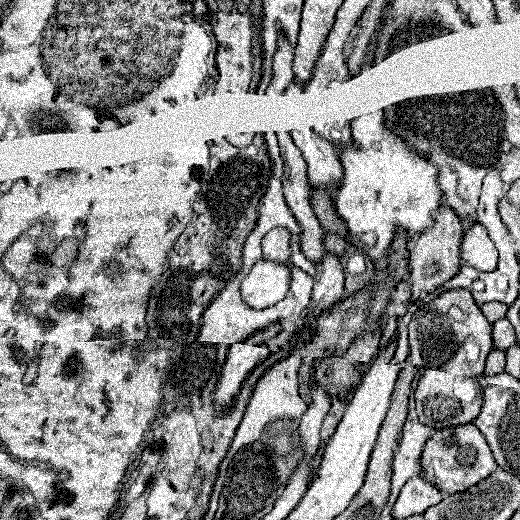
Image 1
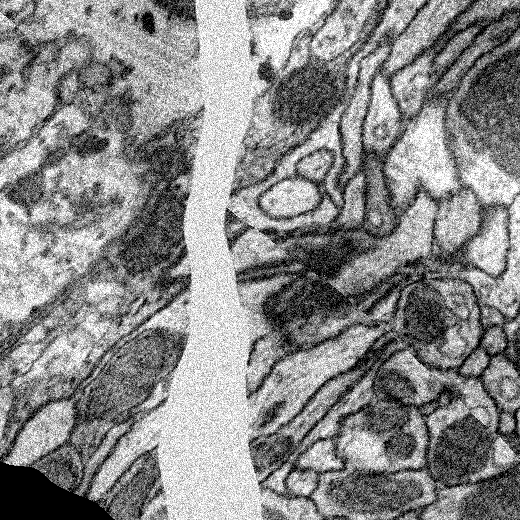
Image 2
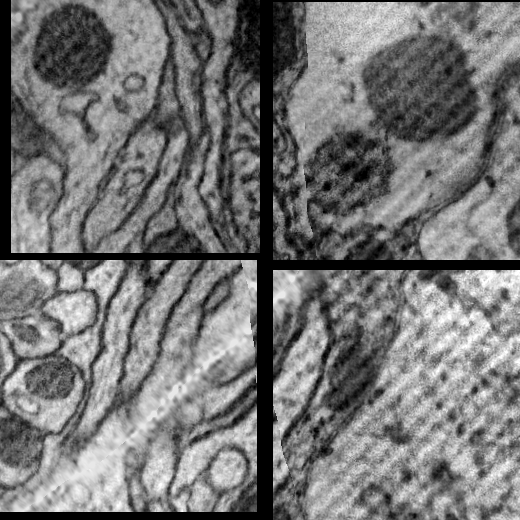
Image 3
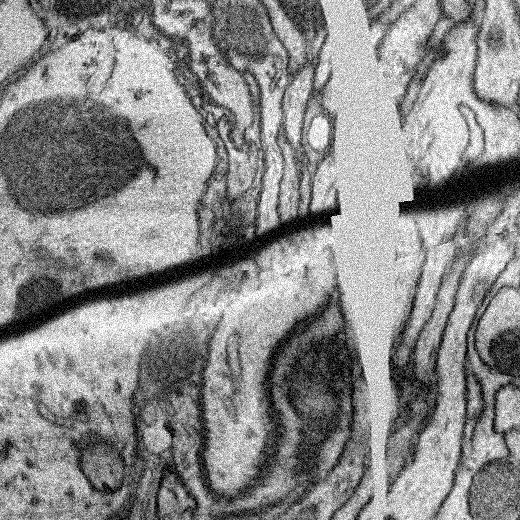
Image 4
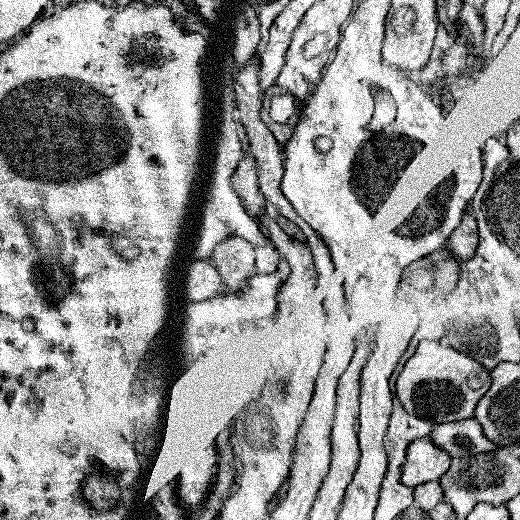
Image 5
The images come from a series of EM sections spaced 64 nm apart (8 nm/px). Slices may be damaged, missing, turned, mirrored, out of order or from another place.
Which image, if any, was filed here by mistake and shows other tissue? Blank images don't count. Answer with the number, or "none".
none

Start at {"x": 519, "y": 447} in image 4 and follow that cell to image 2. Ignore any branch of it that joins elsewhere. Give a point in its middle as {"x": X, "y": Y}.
{"x": 303, "y": 484}

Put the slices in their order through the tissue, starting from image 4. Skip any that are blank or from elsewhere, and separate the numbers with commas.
4, 5, 3, 1, 2

